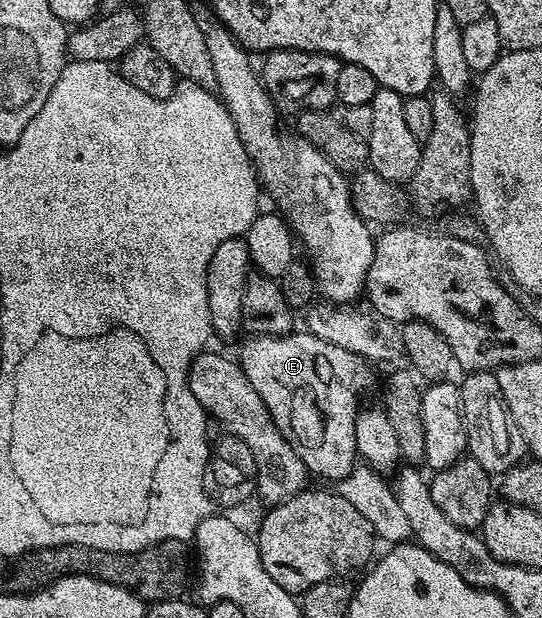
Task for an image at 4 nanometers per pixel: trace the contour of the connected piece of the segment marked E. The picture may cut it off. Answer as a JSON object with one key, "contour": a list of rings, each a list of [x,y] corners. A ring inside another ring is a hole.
{"contour":[[[306,329],[297,331],[286,335],[252,334],[237,354],[237,362],[253,389],[257,389],[257,395],[265,401],[277,429],[289,440],[308,472],[338,481],[357,465],[355,417],[361,410],[358,395],[371,383],[371,371],[367,368],[370,366],[368,360],[349,349],[341,349],[341,345],[333,345]]]}

